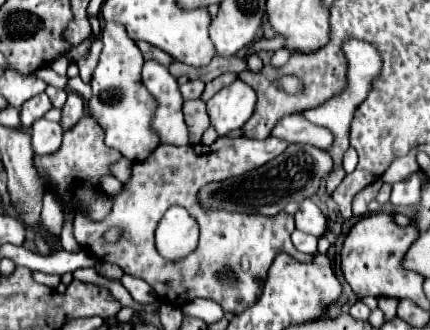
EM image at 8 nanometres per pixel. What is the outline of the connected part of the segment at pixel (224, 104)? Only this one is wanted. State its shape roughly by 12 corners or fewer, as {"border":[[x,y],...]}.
{"border":[[239,80],[207,102],[219,138],[251,118],[255,92]]}

